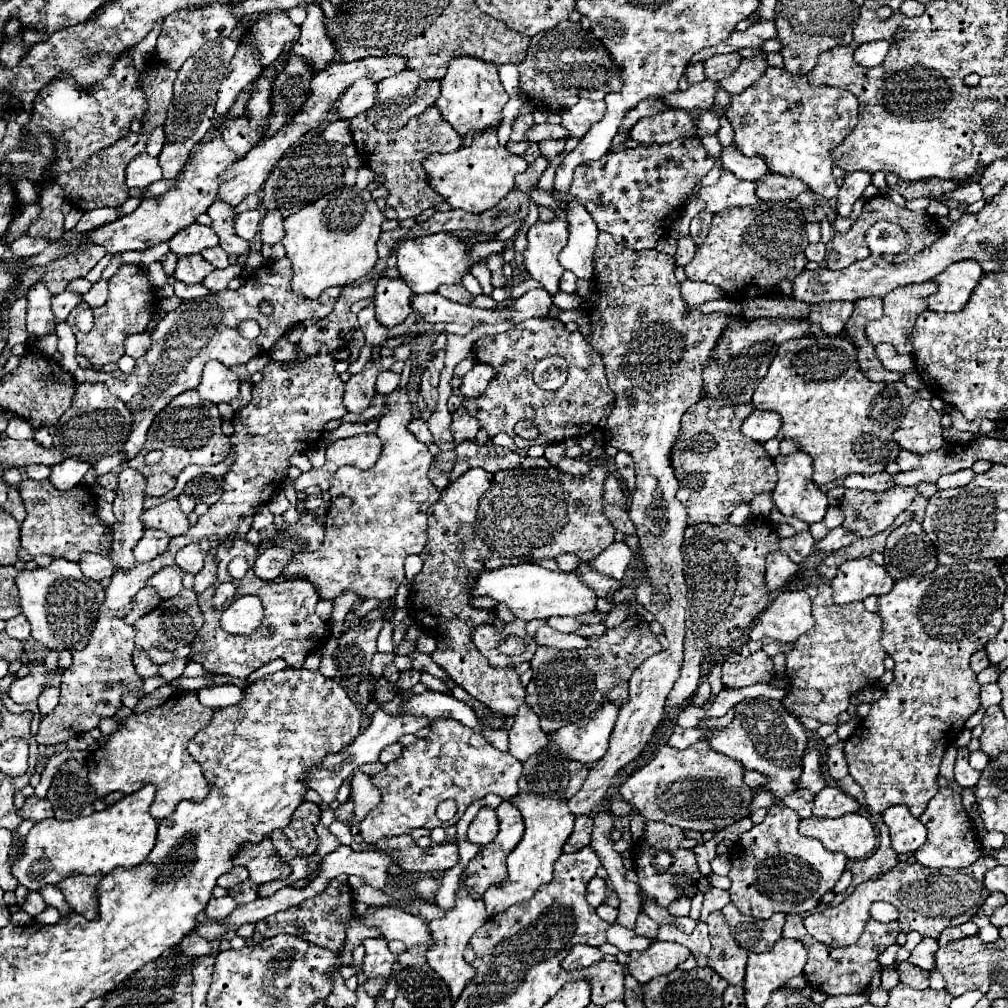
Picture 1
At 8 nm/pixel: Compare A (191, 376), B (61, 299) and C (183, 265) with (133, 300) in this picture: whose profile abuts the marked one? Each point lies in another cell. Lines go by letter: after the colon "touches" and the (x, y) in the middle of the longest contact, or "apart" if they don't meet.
A: touches (74, 336)
B: touches (73, 310)
C: apart

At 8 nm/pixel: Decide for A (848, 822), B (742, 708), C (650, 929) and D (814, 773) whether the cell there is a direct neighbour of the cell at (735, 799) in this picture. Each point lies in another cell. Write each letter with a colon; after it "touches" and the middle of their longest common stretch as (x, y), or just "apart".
A: apart
B: touches (709, 747)
C: apart
D: apart

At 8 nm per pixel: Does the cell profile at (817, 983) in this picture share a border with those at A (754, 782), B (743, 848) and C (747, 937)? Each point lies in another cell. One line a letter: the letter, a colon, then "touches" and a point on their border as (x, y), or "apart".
A: apart
B: touches (796, 913)
C: touches (783, 925)

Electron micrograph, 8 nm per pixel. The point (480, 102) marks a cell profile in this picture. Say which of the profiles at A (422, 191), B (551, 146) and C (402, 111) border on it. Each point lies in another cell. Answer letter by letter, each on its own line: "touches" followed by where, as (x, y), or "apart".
A: touches (447, 121)
B: apart
C: touches (440, 92)

